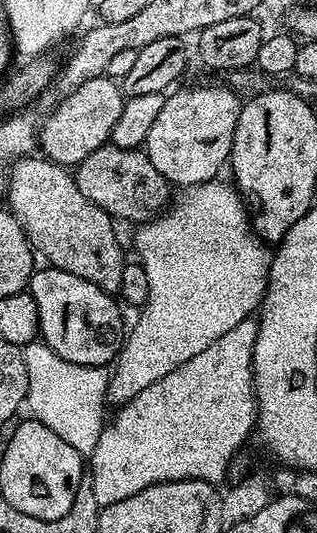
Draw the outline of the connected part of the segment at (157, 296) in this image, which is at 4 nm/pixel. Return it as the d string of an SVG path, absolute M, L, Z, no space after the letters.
M215 179L212 181L205 181L204 183L200 183L199 185L187 185L185 188L183 188L181 191L175 192L178 193L172 200L169 202L170 210L167 211L166 217L158 217L155 219L155 221L147 220L145 223L147 225L142 225L138 229L138 234L134 237L134 249L138 254L136 254L137 260L142 264L144 267L145 274L148 275L148 299L146 300L145 305L141 306L140 312L142 313L138 317L138 322L135 323L134 326L129 326L128 332L125 334L123 343L122 343L122 350L118 353L116 358L116 364L113 366L114 374L110 377L110 386L108 386L108 375L106 372L108 372L103 366L95 366L95 365L84 365L84 364L76 364L76 363L70 363L67 360L62 359L54 351L52 351L49 347L46 346L45 342L42 341L33 341L27 344L26 346L23 346L22 349L22 358L24 359L25 363L25 370L28 371L28 383L29 383L29 391L27 393L27 400L26 405L27 408L31 409L32 413L31 416L38 420L46 427L49 427L52 429L52 431L56 432L56 435L60 437L60 439L64 440L64 442L71 444L72 447L76 448L76 451L81 454L83 457L88 457L92 451L95 450L96 444L99 443L100 435L102 434L103 427L106 424L106 414L104 415L104 409L106 407L106 393L108 396L110 396L110 401L112 404L114 404L114 407L121 407L124 405L127 405L127 403L132 400L133 397L136 395L140 395L140 391L144 391L144 387L152 387L152 383L156 383L156 379L164 379L164 375L168 375L168 371L176 371L176 367L180 367L180 363L188 363L188 359L192 359L192 355L200 355L200 351L204 351L204 347L209 347L211 343L216 343L216 339L220 339L220 335L225 335L226 332L232 331L232 327L236 327L236 323L244 323L245 321L251 320L257 314L261 303L262 303L262 296L266 294L266 284L270 282L270 258L271 254L268 252L267 246L264 244L261 237L258 236L257 233L252 231L252 225L251 222L248 220L248 213L246 217L246 209L244 206L242 206L242 201L244 202L244 197L241 192L229 180L222 181L223 179Z

